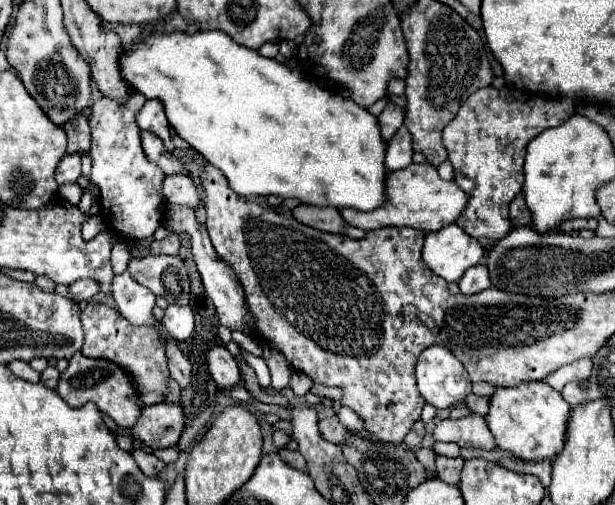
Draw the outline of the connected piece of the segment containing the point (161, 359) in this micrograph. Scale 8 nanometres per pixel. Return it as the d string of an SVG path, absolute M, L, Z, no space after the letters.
M90 301L88 307L82 311L82 327L84 327L84 347L82 353L86 357L102 357L122 365L134 379L142 405L154 405L164 401L168 389L168 367L166 367L166 353L162 351L162 341L154 331L146 331L146 327L134 327L128 323L112 305Z

